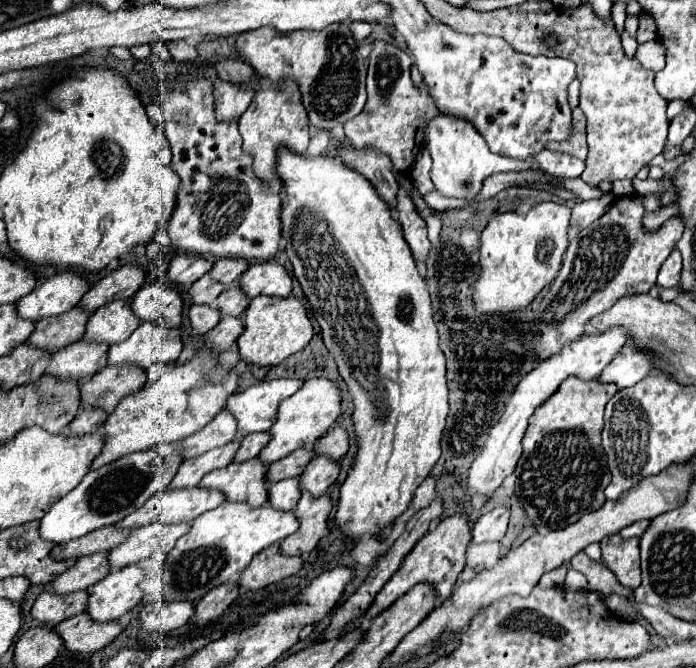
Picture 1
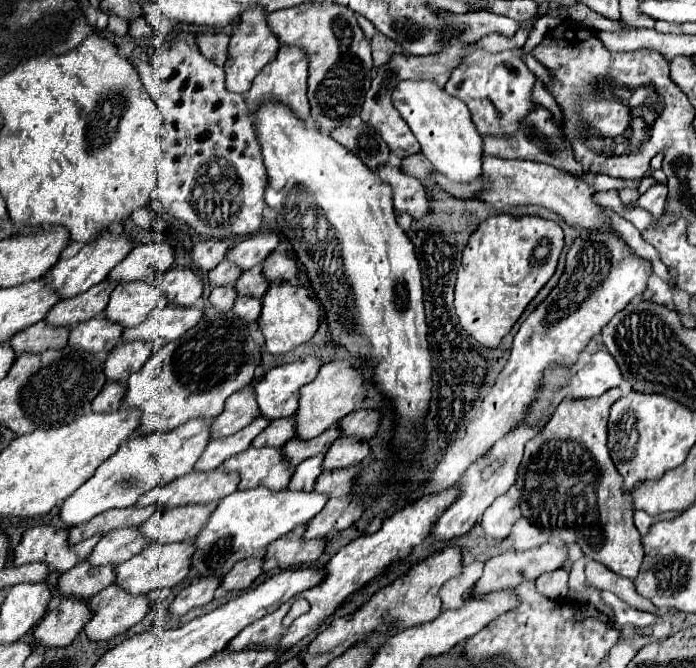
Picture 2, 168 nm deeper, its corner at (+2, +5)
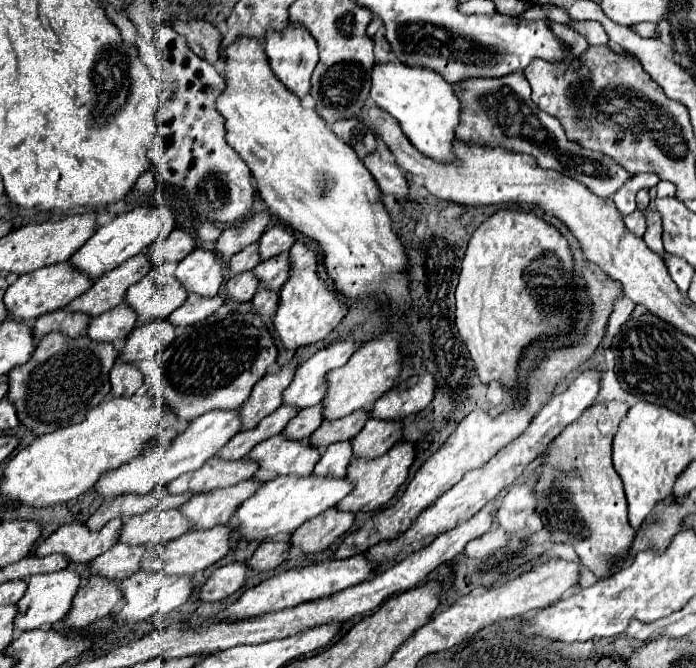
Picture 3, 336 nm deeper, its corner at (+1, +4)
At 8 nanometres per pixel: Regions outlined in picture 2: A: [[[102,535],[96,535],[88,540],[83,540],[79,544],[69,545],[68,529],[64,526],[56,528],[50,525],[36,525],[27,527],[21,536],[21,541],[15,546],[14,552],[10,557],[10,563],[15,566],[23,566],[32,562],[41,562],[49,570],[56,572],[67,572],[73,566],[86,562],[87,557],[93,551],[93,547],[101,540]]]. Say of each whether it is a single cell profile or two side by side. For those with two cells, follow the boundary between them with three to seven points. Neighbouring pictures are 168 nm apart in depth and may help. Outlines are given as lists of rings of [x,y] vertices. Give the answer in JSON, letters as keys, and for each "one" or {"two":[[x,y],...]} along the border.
{"A":"one"}

